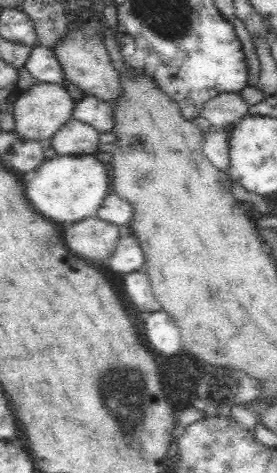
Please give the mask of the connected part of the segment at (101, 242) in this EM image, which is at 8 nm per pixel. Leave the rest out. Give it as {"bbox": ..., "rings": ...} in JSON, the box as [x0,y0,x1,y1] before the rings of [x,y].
{"bbox":[64,217,120,267],"rings":[[[96,217],[80,222],[64,223],[65,246],[77,257],[99,267],[116,251],[120,240],[118,225]]]}

